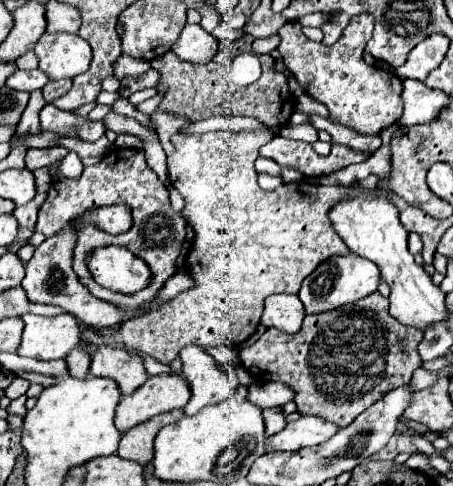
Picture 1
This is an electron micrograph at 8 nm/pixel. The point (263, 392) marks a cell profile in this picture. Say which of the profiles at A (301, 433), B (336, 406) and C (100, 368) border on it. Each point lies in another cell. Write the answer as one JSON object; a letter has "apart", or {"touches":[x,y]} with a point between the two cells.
{"A":"apart","B":{"touches":[280,382]},"C":"apart"}

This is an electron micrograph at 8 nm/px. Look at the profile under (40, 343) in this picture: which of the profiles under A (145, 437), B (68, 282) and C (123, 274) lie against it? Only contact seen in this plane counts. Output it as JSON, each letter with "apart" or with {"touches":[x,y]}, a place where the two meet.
{"A":"apart","B":{"touches":[71,314]},"C":"apart"}

